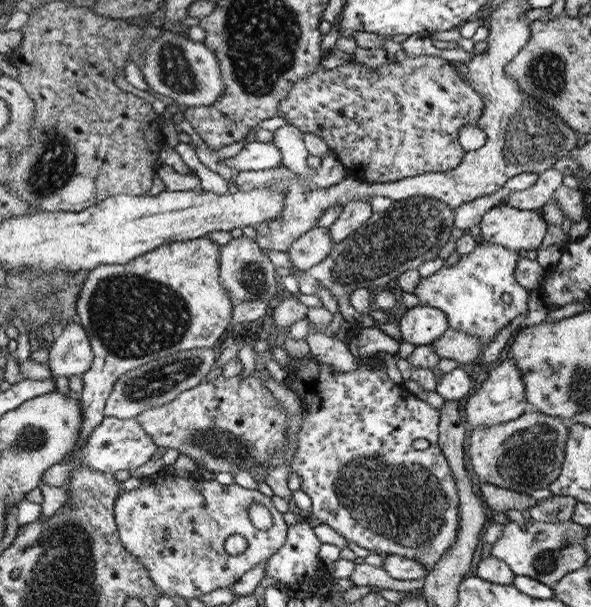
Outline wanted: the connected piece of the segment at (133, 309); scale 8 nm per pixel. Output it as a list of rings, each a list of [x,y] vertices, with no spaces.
[[[199,237],[197,239],[191,239],[189,241],[175,241],[153,251],[145,253],[132,261],[129,261],[127,264],[105,264],[101,267],[91,270],[91,273],[87,275],[87,281],[83,282],[81,289],[80,299],[77,303],[77,317],[79,317],[78,323],[80,326],[85,329],[87,336],[89,337],[90,344],[93,350],[93,363],[91,367],[85,371],[82,375],[83,379],[83,393],[81,393],[77,399],[80,404],[81,415],[83,415],[83,420],[81,420],[81,432],[79,432],[79,438],[77,438],[77,444],[65,454],[64,459],[69,459],[73,457],[73,453],[81,447],[87,445],[87,439],[91,435],[91,431],[102,422],[102,419],[105,417],[104,410],[106,407],[107,399],[112,393],[113,386],[117,379],[121,377],[124,373],[139,367],[140,365],[145,365],[149,361],[155,361],[155,359],[161,359],[162,357],[167,357],[171,354],[177,353],[179,351],[187,351],[190,349],[197,348],[208,348],[215,346],[220,342],[220,338],[225,333],[225,331],[230,326],[231,316],[233,316],[233,308],[235,305],[232,303],[232,300],[228,297],[228,292],[225,288],[222,287],[220,281],[220,252],[219,244],[215,243],[211,238]]]

